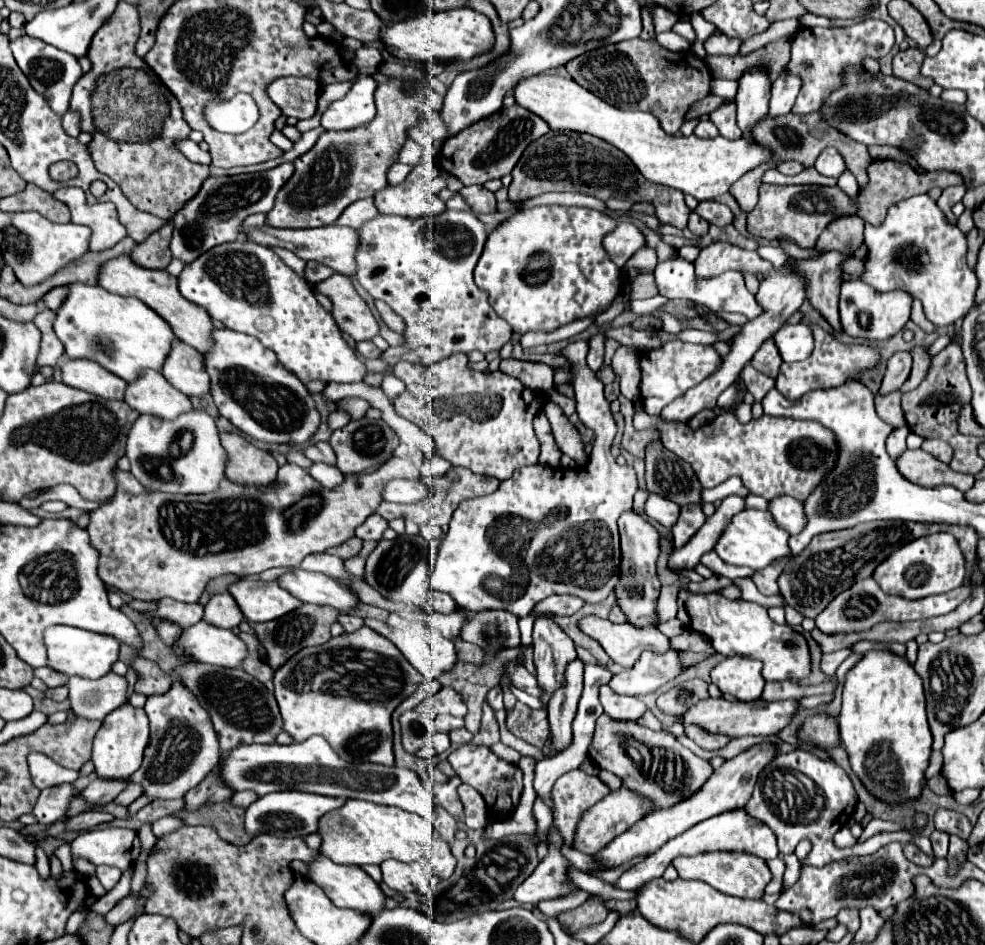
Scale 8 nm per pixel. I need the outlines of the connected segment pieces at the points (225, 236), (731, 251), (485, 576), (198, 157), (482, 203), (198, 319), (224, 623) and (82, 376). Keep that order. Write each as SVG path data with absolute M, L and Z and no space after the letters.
M281 164L273 170L257 174L239 174L239 176L209 176L199 194L187 200L171 218L175 230L171 240L171 252L183 262L193 262L199 254L211 250L217 244L233 242L239 234L243 220L257 212L269 212L273 208L279 188L291 178L293 164Z
M715 242L701 250L695 262L695 276L697 278L713 278L727 270L749 272L749 274L769 274L773 264L763 260L757 252L743 250L729 242Z
M577 340L577 342L571 342L561 354L565 354L569 360L571 360L571 366L573 372L575 372L575 380L573 380L573 388L575 388L575 400L577 400L577 414L579 414L579 420L591 428L595 432L595 446L593 446L593 452L587 460L585 466L581 468L549 468L549 466L541 466L541 464L535 464L535 466L523 466L519 470L515 470L515 474L509 478L509 480L503 480L499 490L489 494L489 496L481 496L481 498L473 498L473 500L465 500L459 504L459 508L453 512L453 518L451 518L451 524L449 524L449 532L447 536L443 538L443 542L437 546L435 550L435 566L433 566L433 572L431 572L431 586L439 592L447 592L453 596L453 600L457 602L459 608L465 608L465 610L473 610L473 612L479 612L479 610L507 610L519 618L527 616L533 606L537 602L541 602L543 598L551 596L551 594L575 594L577 598L583 598L585 604L597 604L601 600L605 600L609 594L613 594L615 590L615 582L619 582L619 560L621 560L621 546L619 546L619 532L617 532L617 522L615 518L621 516L621 512L625 510L631 510L633 506L633 494L637 490L637 476L635 476L635 470L627 470L627 468L633 468L633 466L619 466L611 454L611 444L613 444L613 438L617 434L617 422L613 418L613 412L611 412L611 406L609 402L605 400L605 394L603 394L603 384L595 378L595 374L587 368L587 362L585 362L585 356L587 356L587 350L589 350L589 342L587 340Z
M183 140L183 142L179 142L179 150L191 160L191 162L195 162L195 164L209 164L211 162L211 158L209 158L209 154L207 152L203 152L193 140Z
M475 184L475 186L463 186L459 194L463 196L463 200L471 206L471 210L473 210L475 214L495 212L497 200L495 200L493 192L489 192L485 186L477 186L477 184Z
M115 258L109 260L107 264L103 264L101 272L99 272L99 286L107 288L113 294L119 296L133 296L143 300L149 308L153 308L165 322L169 322L169 326L173 328L175 336L193 346L195 350L199 350L201 354L207 354L213 346L213 338L211 334L215 332L213 320L207 314L207 310L203 310L201 306L195 306L193 302L185 300L179 290L177 290L177 278L171 276L165 270L145 270L141 266L137 266L131 258Z
M223 592L223 594L215 594L207 602L203 620L207 620L217 628L233 628L233 626L239 626L239 622L243 620L243 614L237 602L233 600L233 596L229 592Z
M61 360L61 370L63 370L63 382L71 388L79 388L107 400L123 400L127 382L107 372L97 362Z

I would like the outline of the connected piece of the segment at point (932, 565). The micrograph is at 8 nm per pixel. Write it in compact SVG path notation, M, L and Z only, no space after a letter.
M947 532L929 534L901 546L885 562L881 562L873 572L873 578L877 580L883 592L901 596L907 600L919 600L919 598L955 590L961 586L963 576L965 576L963 554L957 546L957 540Z

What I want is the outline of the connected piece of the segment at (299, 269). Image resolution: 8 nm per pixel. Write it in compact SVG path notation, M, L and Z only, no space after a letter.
M273 248L273 250L275 250L275 254L277 254L277 256L281 256L281 260L283 260L291 270L295 270L299 276L303 276L305 262L303 262L299 256L289 254L289 250L283 250L283 248Z

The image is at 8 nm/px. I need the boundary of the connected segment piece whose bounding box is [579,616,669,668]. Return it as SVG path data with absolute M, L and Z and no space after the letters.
M585 616L579 620L579 630L597 640L605 652L623 668L631 668L643 650L665 652L669 650L669 638L655 626L631 626L615 624L609 618Z

